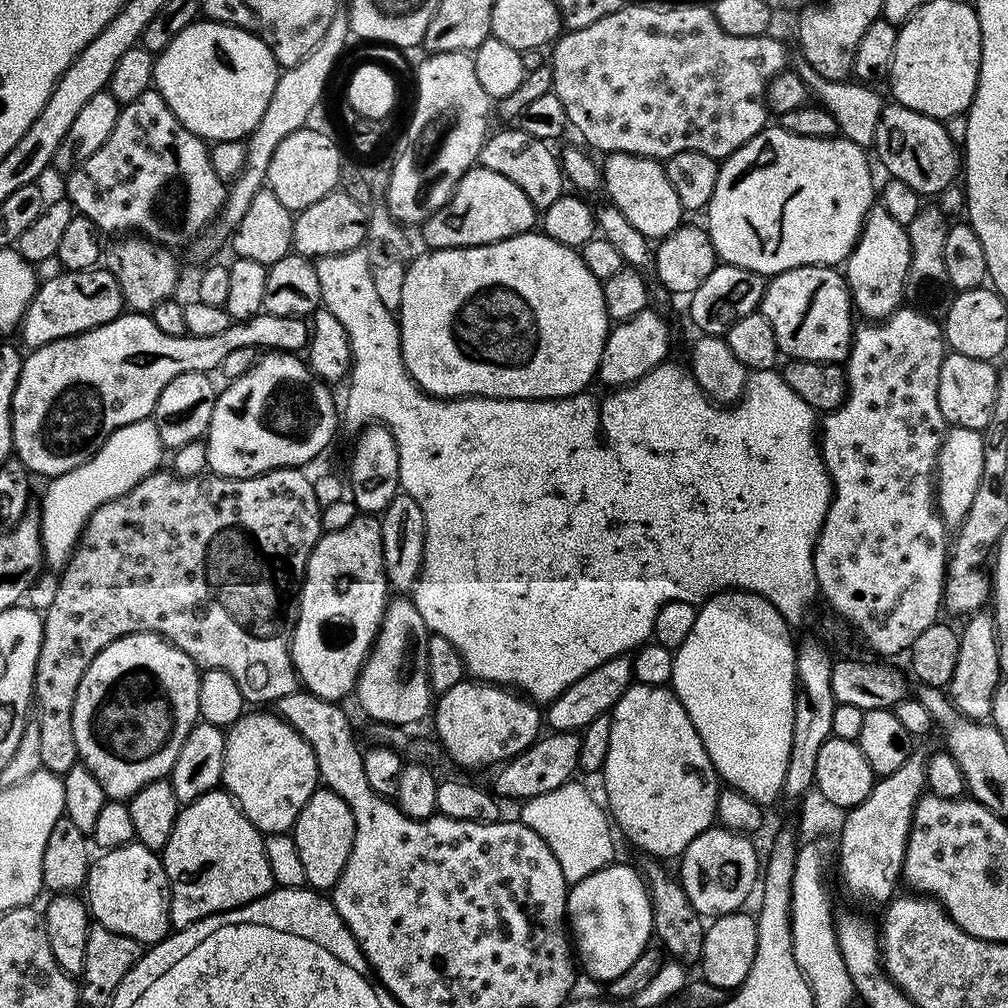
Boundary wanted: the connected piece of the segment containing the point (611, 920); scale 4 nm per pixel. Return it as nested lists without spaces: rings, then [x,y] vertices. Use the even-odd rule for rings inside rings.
[[[613,862],[582,878],[568,889],[567,923],[578,964],[596,980],[609,982],[633,966],[654,936],[652,899],[635,867]]]

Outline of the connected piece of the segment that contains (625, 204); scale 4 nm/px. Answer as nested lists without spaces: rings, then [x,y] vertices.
[[[609,153],[602,164],[602,182],[614,205],[638,233],[651,242],[659,242],[682,224],[680,195],[665,174],[663,163],[645,156]]]

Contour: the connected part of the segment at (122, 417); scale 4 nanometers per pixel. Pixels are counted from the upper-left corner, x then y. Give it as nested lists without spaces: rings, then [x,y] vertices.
[[[261,310],[261,312],[252,316],[248,320],[237,320],[232,322],[224,332],[218,333],[216,336],[191,336],[185,334],[183,336],[171,336],[162,330],[158,330],[158,326],[152,321],[151,315],[148,314],[122,314],[116,320],[104,324],[101,328],[92,328],[89,332],[80,332],[76,336],[67,336],[64,340],[55,340],[41,348],[31,349],[23,357],[20,366],[20,377],[18,378],[18,386],[14,390],[14,398],[12,399],[12,446],[14,454],[24,463],[25,468],[35,470],[35,468],[56,468],[52,470],[63,470],[69,472],[78,466],[82,466],[88,461],[89,454],[102,447],[106,442],[106,438],[116,428],[121,428],[127,424],[133,424],[139,420],[149,419],[155,413],[156,403],[158,402],[158,394],[162,394],[162,390],[166,386],[166,382],[170,382],[170,378],[178,378],[178,374],[183,372],[206,372],[215,373],[219,369],[222,358],[226,358],[226,354],[231,354],[234,350],[242,350],[243,348],[254,348],[257,350],[275,350],[277,352],[299,353],[309,347],[310,328],[307,323],[299,316],[275,316],[269,312]]]

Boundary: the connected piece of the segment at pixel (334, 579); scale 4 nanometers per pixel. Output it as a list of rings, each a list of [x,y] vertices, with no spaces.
[[[358,514],[350,526],[321,535],[304,572],[296,625],[292,631],[292,667],[307,691],[323,700],[340,702],[347,692],[349,695],[355,689],[356,679],[379,633],[389,599],[382,530],[375,515]]]

